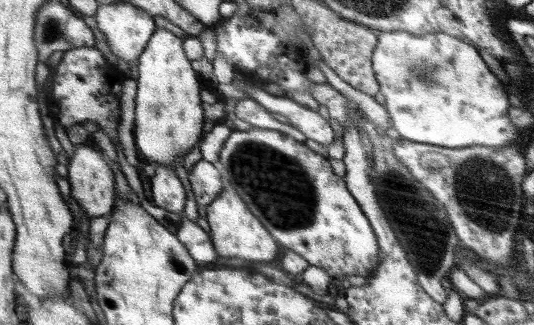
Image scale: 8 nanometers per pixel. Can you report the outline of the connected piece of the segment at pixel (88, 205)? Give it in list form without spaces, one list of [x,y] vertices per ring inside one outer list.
[[[87,143],[80,144],[74,152],[70,153],[67,168],[71,196],[90,219],[104,216],[104,214],[113,210],[114,199],[117,195],[114,187],[114,173],[110,165],[104,161],[100,152]]]

